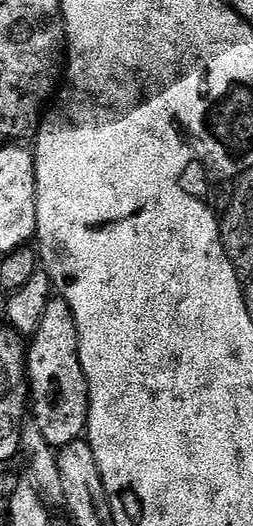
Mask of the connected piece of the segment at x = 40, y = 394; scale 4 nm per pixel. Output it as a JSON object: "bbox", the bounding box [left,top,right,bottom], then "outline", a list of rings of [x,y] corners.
{"bbox":[26,298,90,450],"outline":[[[55,298],[50,301],[48,310],[44,314],[44,322],[40,322],[38,331],[32,337],[32,343],[34,345],[29,345],[26,362],[28,400],[32,405],[32,420],[34,416],[33,423],[40,430],[40,434],[44,434],[51,448],[61,450],[85,433],[90,413],[90,387],[78,357],[78,331],[74,321],[74,311],[66,300]]]}

